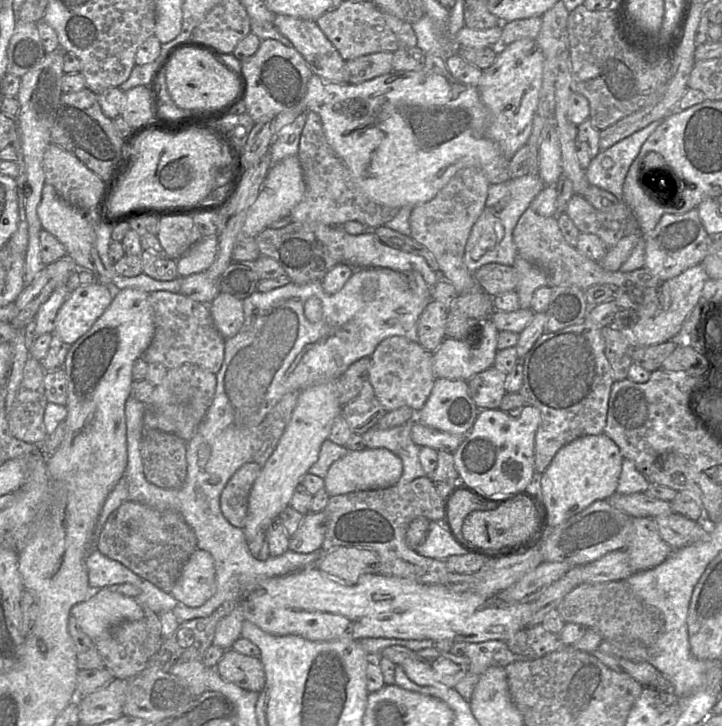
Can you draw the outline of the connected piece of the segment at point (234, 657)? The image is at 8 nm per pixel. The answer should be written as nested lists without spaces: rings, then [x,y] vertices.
[[[234,649],[225,651],[215,670],[223,680],[248,691],[260,693],[266,683],[260,658],[246,656]]]

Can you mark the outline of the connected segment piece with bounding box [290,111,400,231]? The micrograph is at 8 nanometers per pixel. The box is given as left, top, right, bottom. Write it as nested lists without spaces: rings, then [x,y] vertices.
[[[314,111],[307,112],[298,157],[302,167],[305,192],[302,200],[290,213],[293,222],[342,226],[346,222],[357,221],[369,231],[373,231],[377,227],[384,226],[398,214],[399,208],[375,203],[355,184],[348,168],[328,145],[321,117]]]

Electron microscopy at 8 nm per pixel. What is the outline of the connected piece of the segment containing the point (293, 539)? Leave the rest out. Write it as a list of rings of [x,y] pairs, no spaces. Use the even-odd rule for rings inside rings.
[[[307,513],[296,533],[290,537],[289,550],[297,553],[320,551],[325,538],[325,513]]]

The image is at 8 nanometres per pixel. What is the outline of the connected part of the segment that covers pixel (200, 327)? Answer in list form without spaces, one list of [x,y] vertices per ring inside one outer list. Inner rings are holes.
[[[155,291],[148,294],[154,315],[154,336],[141,358],[148,364],[160,363],[168,370],[184,364],[198,365],[216,374],[224,360],[225,339],[219,333],[211,316],[209,304],[195,301],[180,292]]]

